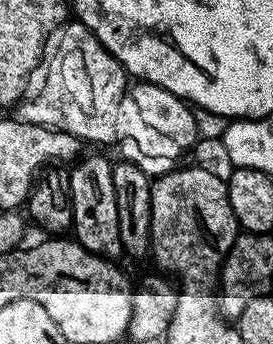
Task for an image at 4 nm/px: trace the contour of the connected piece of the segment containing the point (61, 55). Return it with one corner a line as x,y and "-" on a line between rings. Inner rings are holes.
66,23
52,33
51,47
44,53
41,63
30,72
23,99
19,104
19,119
23,123
66,132
86,145
113,144
119,136
117,115
121,112
121,99
124,101
127,96
127,73
123,65
91,35
85,24
73,23

